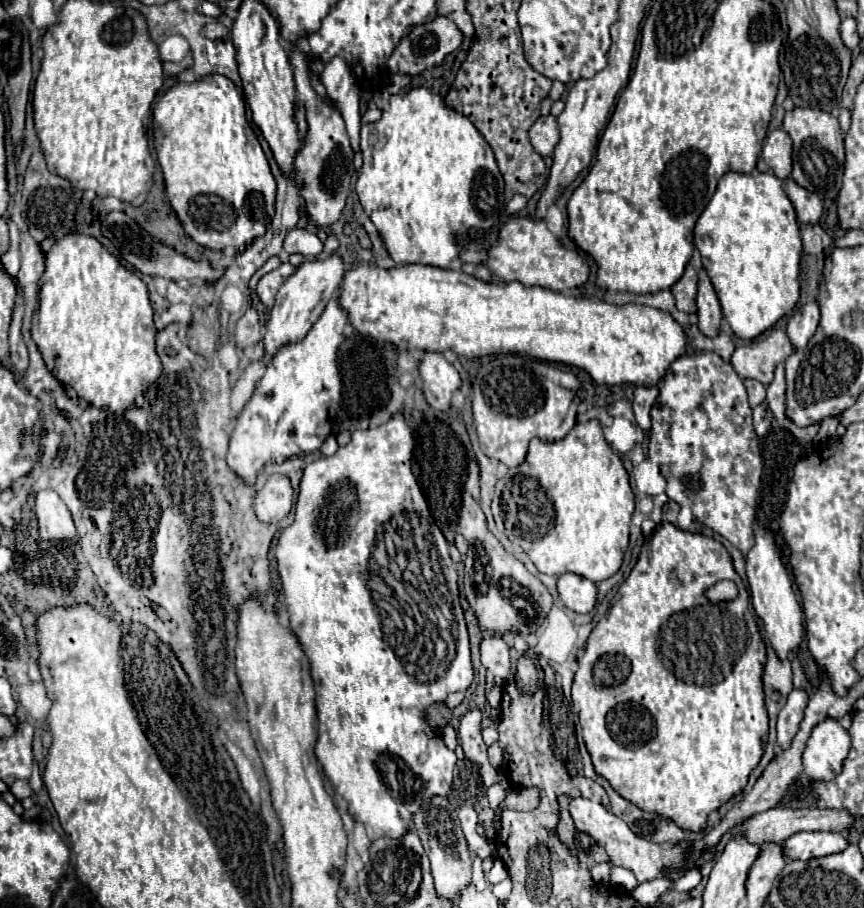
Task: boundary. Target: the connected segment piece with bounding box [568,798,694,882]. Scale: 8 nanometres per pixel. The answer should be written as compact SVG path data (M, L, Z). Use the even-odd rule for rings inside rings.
M574 798L570 800L570 816L574 818L574 824L580 832L590 834L610 856L610 862L614 866L624 866L628 870L634 872L634 876L638 878L638 882L648 882L654 878L664 878L670 870L682 870L682 868L690 868L694 866L694 859L690 858L690 852L686 852L688 848L687 842L680 844L654 844L648 840L638 838L618 816L614 816L612 812L608 812L602 804L590 802L586 798Z

